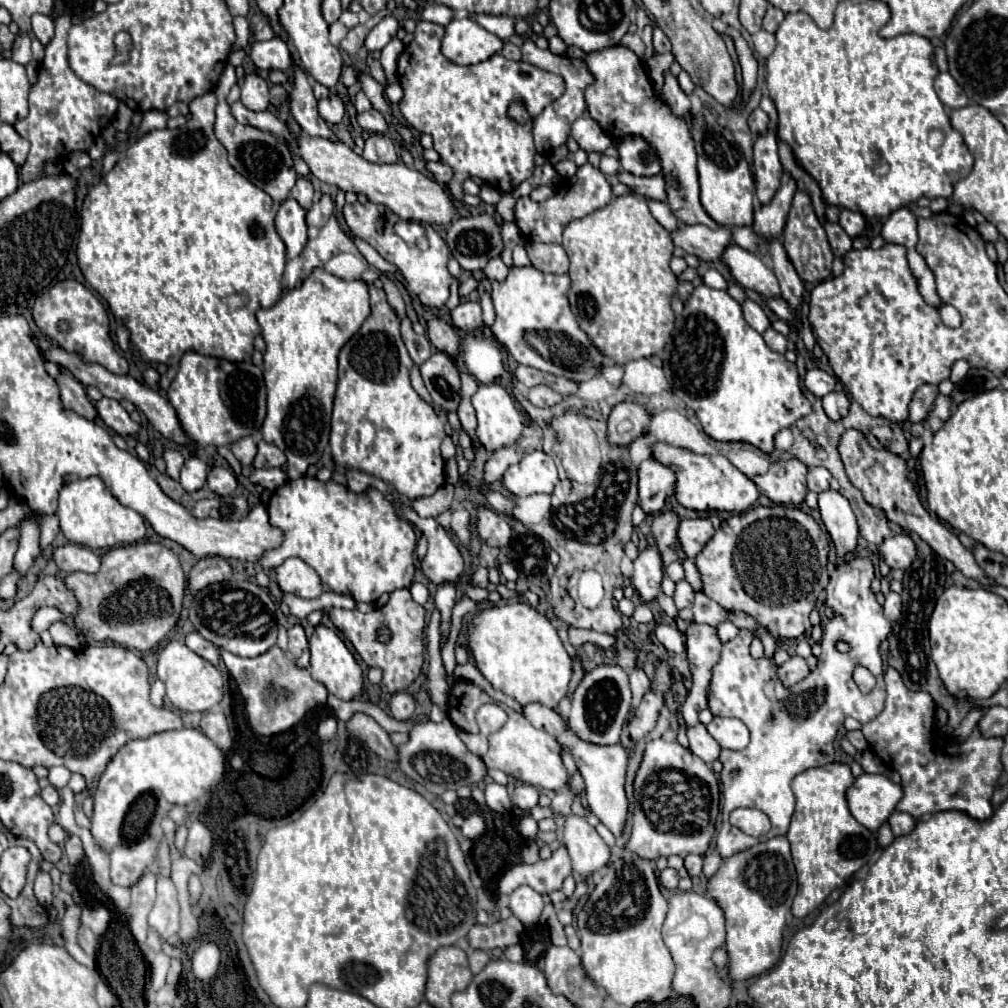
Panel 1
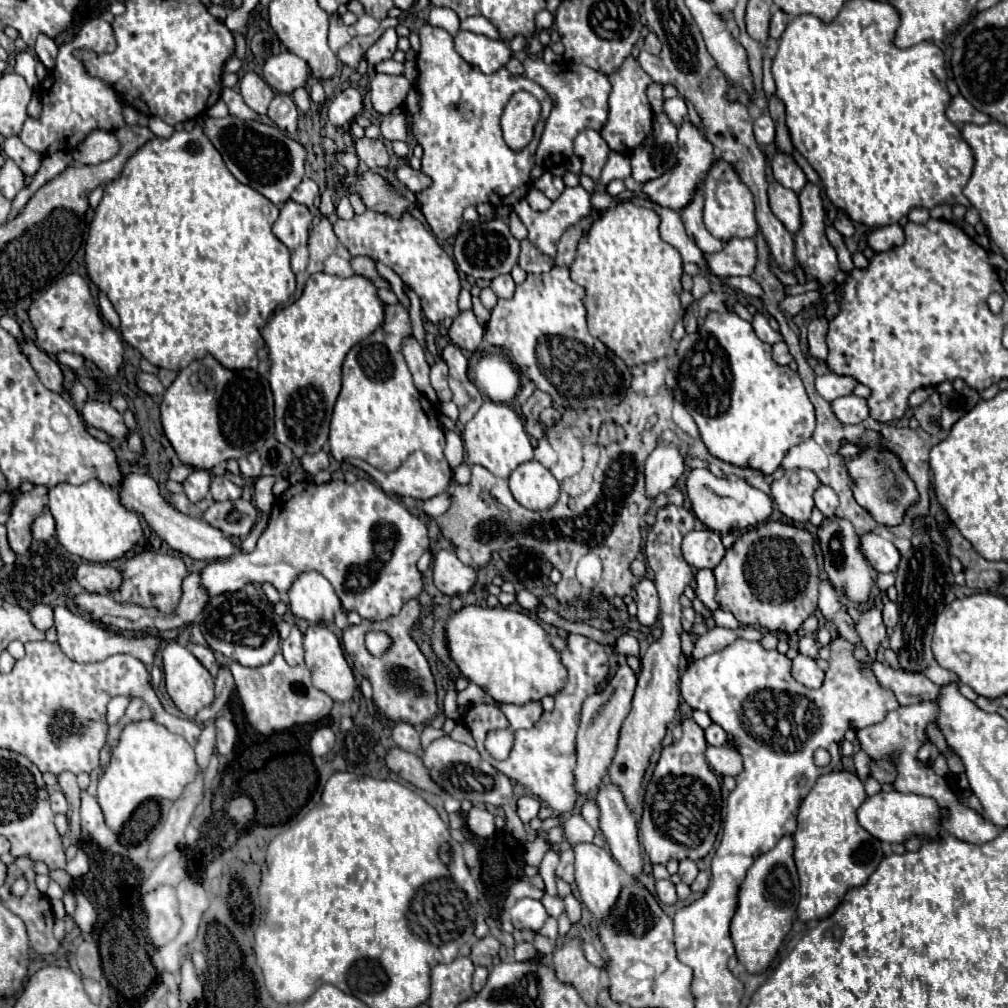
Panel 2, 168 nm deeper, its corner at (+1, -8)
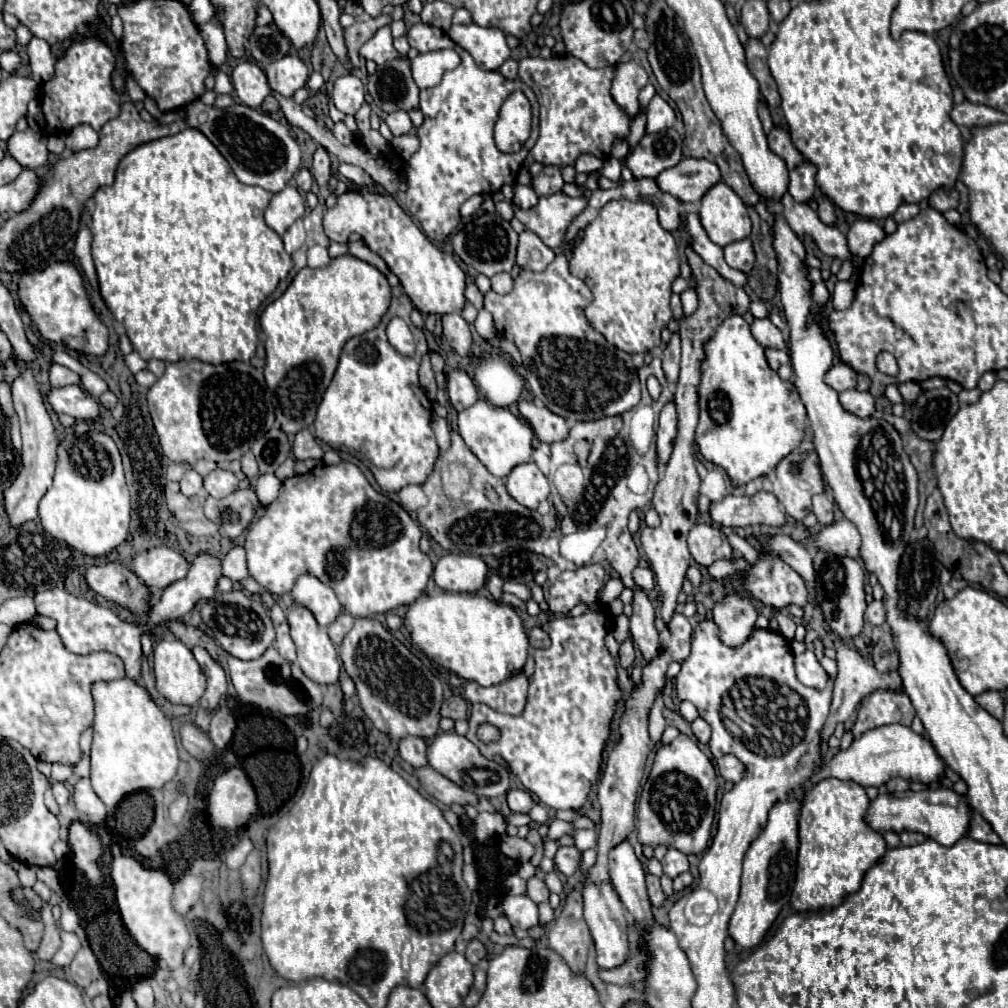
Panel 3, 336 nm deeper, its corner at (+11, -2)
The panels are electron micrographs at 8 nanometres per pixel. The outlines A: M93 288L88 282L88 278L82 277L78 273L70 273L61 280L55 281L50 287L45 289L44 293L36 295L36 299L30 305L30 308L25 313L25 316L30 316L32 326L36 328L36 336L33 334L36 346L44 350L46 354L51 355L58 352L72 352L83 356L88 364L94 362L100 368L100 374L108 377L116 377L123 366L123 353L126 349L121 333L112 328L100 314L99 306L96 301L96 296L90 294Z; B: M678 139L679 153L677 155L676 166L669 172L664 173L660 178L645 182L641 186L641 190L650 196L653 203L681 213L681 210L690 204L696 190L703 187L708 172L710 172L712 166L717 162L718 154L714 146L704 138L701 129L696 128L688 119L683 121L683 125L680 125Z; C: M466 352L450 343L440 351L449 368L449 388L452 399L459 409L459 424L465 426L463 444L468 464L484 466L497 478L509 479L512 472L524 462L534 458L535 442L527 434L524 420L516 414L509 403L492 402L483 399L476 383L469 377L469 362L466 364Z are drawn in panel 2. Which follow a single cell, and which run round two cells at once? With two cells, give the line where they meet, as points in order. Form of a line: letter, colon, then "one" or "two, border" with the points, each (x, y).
A: one
B: one
C: two, border (484, 399), (475, 412), (465, 425)

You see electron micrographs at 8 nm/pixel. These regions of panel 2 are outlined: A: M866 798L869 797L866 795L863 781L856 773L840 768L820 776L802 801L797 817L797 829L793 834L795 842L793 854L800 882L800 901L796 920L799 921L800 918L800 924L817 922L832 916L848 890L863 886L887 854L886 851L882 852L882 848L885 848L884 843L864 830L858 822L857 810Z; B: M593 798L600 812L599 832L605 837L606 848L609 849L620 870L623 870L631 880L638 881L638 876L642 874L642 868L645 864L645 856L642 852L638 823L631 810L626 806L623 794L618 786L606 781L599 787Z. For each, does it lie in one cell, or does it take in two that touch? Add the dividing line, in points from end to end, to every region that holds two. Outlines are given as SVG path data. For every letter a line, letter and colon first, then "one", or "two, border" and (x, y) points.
A: one
B: one

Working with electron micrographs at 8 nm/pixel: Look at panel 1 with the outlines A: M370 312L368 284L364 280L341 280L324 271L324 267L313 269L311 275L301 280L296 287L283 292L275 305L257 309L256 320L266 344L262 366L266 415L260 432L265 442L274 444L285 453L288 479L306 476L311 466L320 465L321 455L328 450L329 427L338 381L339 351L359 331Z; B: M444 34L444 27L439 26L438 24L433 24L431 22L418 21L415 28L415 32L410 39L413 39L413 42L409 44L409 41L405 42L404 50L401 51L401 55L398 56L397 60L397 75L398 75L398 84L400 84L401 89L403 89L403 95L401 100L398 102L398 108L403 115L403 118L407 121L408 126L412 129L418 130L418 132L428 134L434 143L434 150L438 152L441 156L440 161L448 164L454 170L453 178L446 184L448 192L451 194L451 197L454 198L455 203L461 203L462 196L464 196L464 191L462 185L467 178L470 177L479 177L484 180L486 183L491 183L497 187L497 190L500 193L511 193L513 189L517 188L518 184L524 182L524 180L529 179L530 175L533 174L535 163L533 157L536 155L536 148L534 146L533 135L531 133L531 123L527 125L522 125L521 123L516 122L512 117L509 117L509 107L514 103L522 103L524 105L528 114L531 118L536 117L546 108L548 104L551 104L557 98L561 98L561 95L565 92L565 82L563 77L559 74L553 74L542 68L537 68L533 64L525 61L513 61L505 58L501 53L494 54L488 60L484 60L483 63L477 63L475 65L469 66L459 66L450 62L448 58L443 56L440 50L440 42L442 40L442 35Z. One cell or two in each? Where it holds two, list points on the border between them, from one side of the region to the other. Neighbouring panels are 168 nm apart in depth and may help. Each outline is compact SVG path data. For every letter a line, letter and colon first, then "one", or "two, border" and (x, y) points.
A: one
B: one

